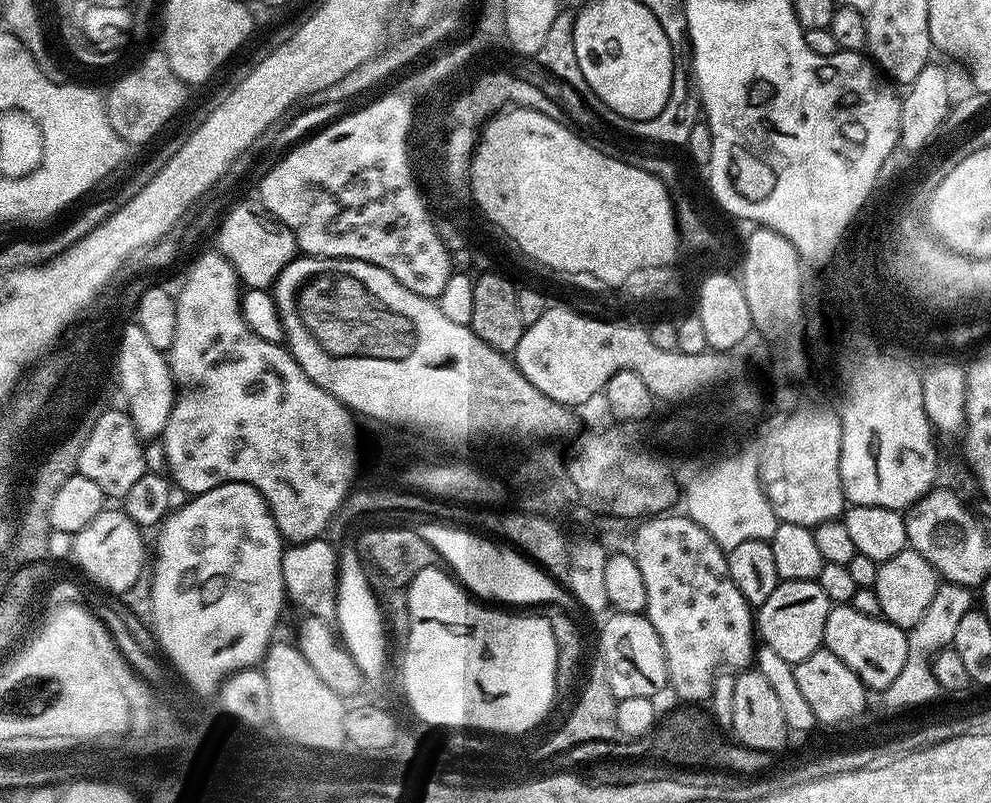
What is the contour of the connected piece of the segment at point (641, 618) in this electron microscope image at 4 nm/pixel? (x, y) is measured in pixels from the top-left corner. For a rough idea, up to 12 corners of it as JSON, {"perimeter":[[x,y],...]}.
{"perimeter":[[611,613],[602,663],[617,700],[659,697],[666,654],[647,615]]}

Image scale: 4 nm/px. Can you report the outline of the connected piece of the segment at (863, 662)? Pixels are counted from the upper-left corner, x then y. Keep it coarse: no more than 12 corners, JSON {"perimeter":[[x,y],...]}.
{"perimeter":[[851,604],[828,612],[823,647],[882,694],[908,632]]}

